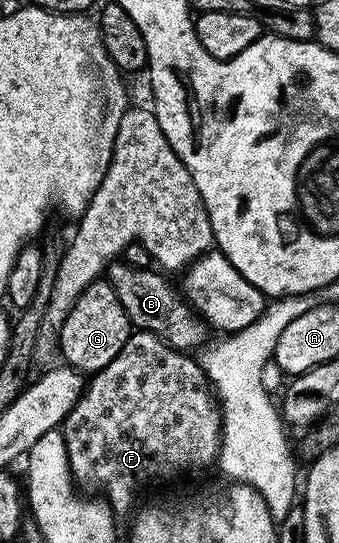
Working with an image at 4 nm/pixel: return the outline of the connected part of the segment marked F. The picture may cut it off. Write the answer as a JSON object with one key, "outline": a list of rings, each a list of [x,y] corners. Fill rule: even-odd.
{"outline":[[[131,332],[128,343],[120,347],[120,355],[89,378],[76,407],[60,426],[75,486],[87,489],[90,495],[101,494],[115,514],[129,514],[135,508],[134,496],[141,485],[189,469],[206,469],[217,462],[222,446],[222,411],[201,364],[190,357],[189,352],[164,344],[156,335]]]}

